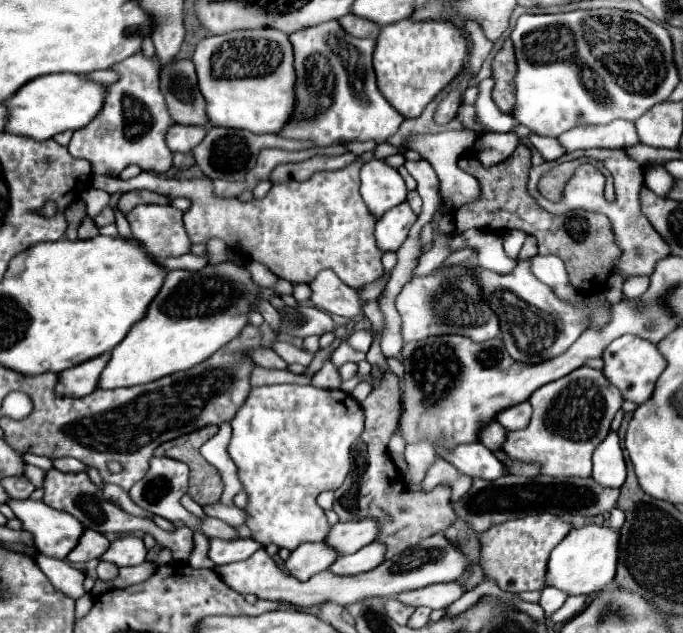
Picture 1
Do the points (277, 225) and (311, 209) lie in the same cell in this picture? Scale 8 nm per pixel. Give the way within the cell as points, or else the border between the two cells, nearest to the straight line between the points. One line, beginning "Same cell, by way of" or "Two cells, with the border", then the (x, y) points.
Same cell, by way of (276, 223)

